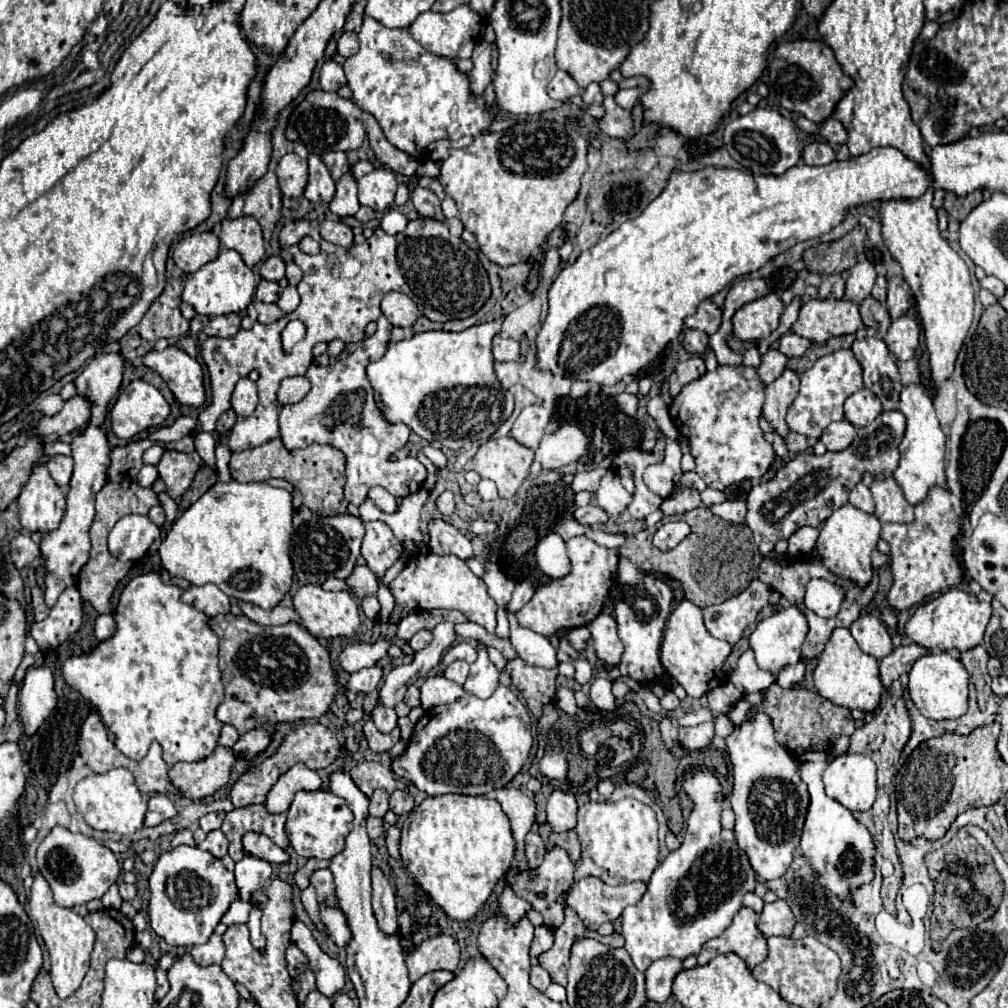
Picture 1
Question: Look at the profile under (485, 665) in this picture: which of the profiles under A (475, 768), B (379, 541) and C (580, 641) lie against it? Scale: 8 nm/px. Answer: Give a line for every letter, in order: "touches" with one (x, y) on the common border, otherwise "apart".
A: touches (482, 698)
B: apart
C: apart

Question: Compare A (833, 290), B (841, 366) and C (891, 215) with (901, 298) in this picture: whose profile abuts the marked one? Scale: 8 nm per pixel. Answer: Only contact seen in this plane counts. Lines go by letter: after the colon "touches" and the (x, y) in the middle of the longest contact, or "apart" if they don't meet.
A: apart
B: apart
C: touches (910, 290)

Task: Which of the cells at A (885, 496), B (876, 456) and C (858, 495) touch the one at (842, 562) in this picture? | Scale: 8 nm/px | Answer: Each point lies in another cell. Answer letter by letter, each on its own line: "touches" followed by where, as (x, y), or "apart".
A: touches (877, 518)
B: touches (834, 509)
C: touches (859, 508)

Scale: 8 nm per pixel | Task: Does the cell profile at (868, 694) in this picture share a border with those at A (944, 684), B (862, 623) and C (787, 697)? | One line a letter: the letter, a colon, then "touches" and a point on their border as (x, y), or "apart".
A: apart
B: touches (860, 647)
C: touches (833, 702)

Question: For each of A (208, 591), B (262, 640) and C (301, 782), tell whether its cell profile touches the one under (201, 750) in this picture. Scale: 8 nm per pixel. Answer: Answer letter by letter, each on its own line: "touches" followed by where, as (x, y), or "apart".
A: touches (192, 605)
B: touches (219, 669)
C: apart

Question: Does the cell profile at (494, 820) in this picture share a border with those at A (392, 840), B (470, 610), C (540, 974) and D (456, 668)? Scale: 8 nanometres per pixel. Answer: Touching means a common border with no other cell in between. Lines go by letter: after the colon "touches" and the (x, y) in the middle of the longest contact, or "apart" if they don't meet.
A: touches (399, 844)
B: apart
C: apart
D: apart

